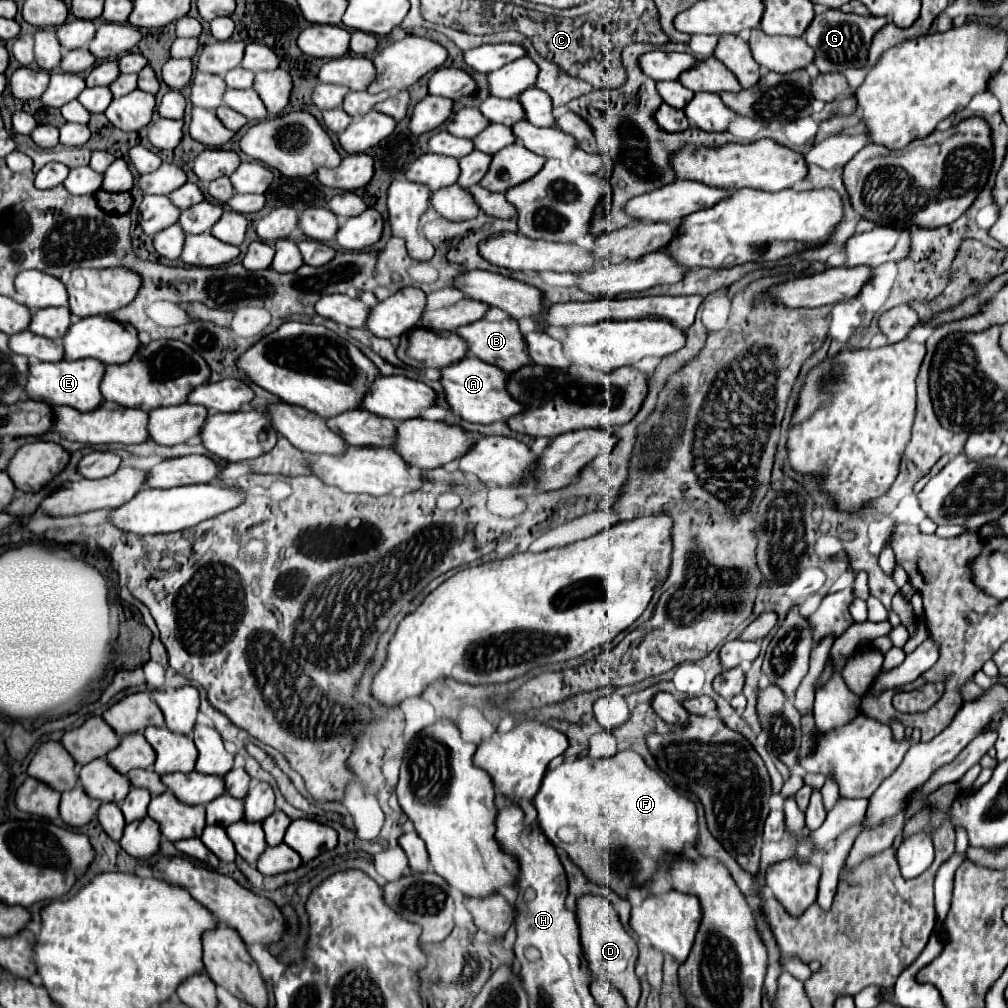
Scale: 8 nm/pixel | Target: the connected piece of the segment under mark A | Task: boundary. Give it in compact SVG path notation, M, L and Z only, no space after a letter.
M464 357L458 363L440 369L442 377L440 383L446 393L446 403L450 405L452 413L462 417L470 423L492 423L492 421L506 421L508 417L522 411L522 405L514 401L506 391L506 373L494 365L486 365L476 357Z

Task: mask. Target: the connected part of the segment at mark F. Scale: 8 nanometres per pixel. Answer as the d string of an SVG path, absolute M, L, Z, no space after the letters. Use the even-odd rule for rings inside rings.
M620 751L604 759L580 757L574 761L564 761L562 765L546 773L542 787L534 795L532 803L538 811L538 827L542 829L542 833L556 847L564 849L590 881L604 883L620 895L626 895L632 885L650 881L662 853L668 851L680 855L686 843L696 843L698 839L698 815L694 803L668 785L660 773L650 769L644 759L634 751ZM562 827L574 829L576 841L568 843L560 839L558 833Z

